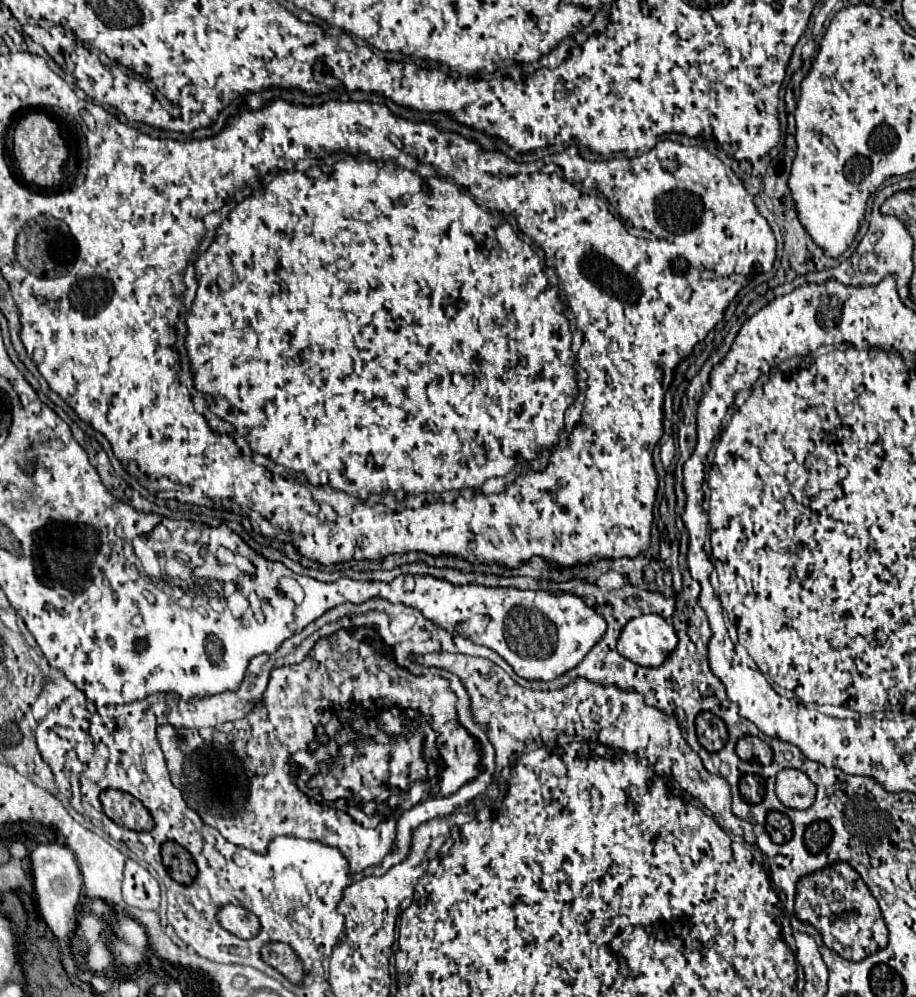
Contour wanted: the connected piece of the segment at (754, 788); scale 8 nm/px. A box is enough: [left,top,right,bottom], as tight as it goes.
[740,775,766,805]

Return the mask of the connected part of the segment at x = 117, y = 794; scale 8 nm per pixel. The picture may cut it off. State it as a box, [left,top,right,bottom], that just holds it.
[100,789,154,831]

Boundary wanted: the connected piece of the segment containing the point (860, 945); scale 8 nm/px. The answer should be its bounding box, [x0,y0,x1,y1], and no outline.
[794,863,888,961]

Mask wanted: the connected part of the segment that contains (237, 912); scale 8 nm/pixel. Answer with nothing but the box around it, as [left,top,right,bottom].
[216,903,260,939]

